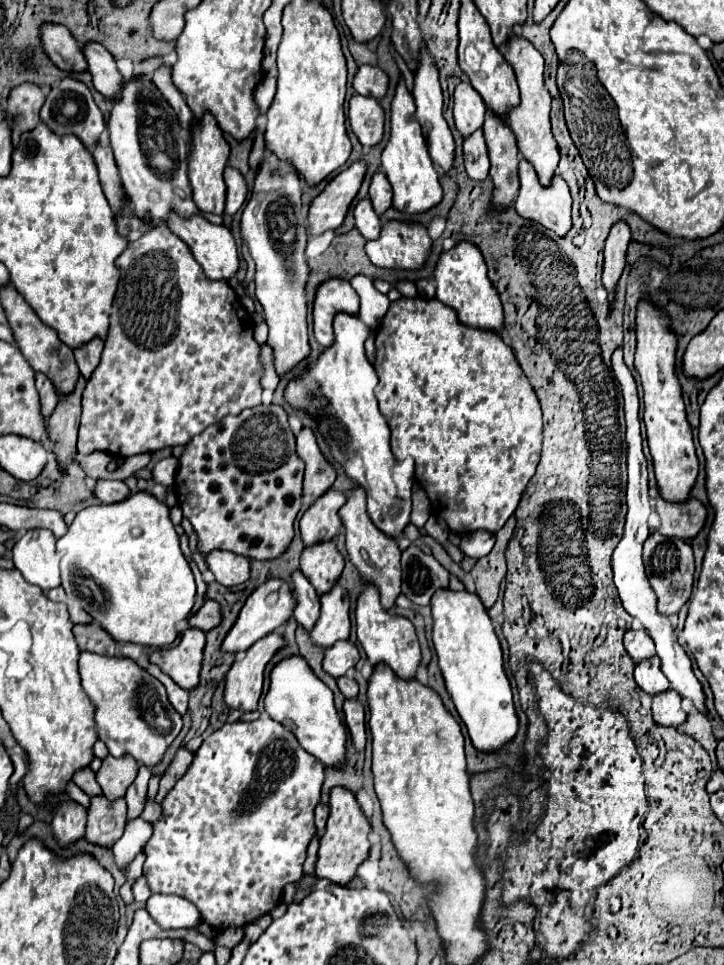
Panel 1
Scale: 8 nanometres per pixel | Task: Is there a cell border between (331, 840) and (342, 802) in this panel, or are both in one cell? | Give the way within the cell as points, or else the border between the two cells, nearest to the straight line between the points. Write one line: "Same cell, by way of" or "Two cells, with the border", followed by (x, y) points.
Same cell, by way of (333, 842), (343, 822)

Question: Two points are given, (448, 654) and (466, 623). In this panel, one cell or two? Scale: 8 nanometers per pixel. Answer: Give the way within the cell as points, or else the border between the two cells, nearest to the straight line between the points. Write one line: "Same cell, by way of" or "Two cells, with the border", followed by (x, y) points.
Same cell, by way of (445, 651)

